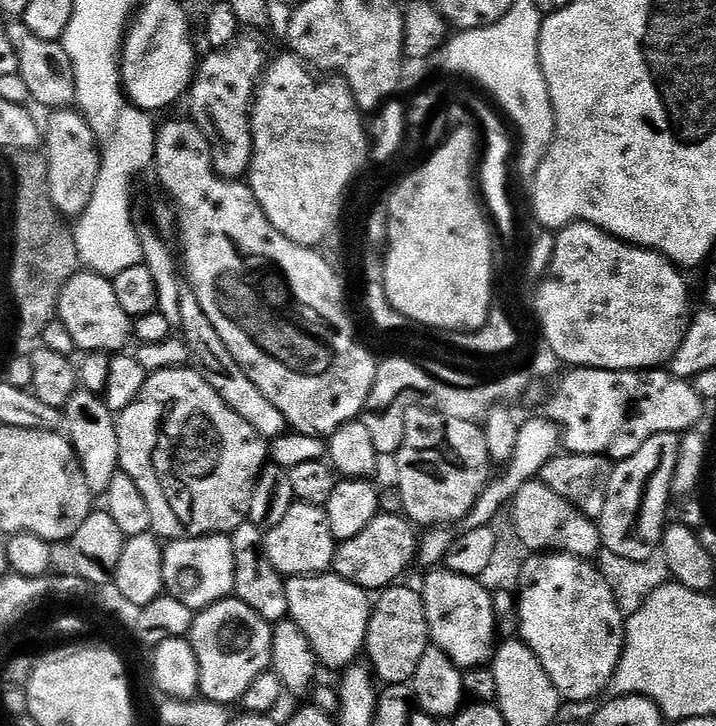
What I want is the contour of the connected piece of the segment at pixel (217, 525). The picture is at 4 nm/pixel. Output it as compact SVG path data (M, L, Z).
M185 366L151 373L142 386L140 393L136 396L136 400L116 416L116 433L118 434L120 471L128 474L134 480L134 486L138 486L138 490L142 492L142 498L146 500L146 507L150 510L152 532L159 536L161 541L171 542L174 540L189 540L199 536L230 534L235 528L246 523L248 511L250 510L250 498L251 494L254 493L256 480L259 479L265 465L269 463L269 441L260 436L258 430L251 428L241 416L235 416L228 409L223 398L200 377L195 367Z

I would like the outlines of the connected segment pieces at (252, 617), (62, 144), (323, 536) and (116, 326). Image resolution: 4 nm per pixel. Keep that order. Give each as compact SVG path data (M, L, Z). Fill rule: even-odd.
M235 598L219 600L214 606L195 613L190 639L194 658L198 658L200 696L219 704L239 705L241 698L246 694L246 689L254 683L254 678L258 678L258 674L271 669L272 630L273 625L263 620L258 614L254 614L254 610L250 610L250 606L246 606L244 602Z
M75 107L47 113L48 125L42 128L42 151L48 158L48 185L54 206L65 218L77 218L86 210L98 182L100 147L94 130Z
M295 502L278 526L264 532L264 553L281 576L323 576L332 572L337 540L329 532L323 507Z
M78 270L72 275L70 282L66 282L66 286L60 291L58 318L73 338L74 348L84 354L123 353L128 348L127 344L134 340L133 317L128 316L126 310L122 310L119 305L111 279L99 276L98 273Z

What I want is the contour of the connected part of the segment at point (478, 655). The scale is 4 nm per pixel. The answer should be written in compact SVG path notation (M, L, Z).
M447 570L432 572L424 580L424 588L419 589L420 597L424 600L424 614L428 623L428 635L431 643L456 663L461 670L476 670L487 665L494 655L498 644L496 619L492 606L492 592L480 585L481 581L474 576L462 576Z

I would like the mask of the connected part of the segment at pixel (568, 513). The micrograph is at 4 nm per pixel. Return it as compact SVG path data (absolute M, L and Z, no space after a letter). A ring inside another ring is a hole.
M539 479L529 480L522 486L522 490L518 490L518 494L510 501L511 508L512 528L517 538L529 548L529 553L565 552L583 560L592 560L602 552L597 521L582 515L564 498L558 498L558 494L540 483Z

